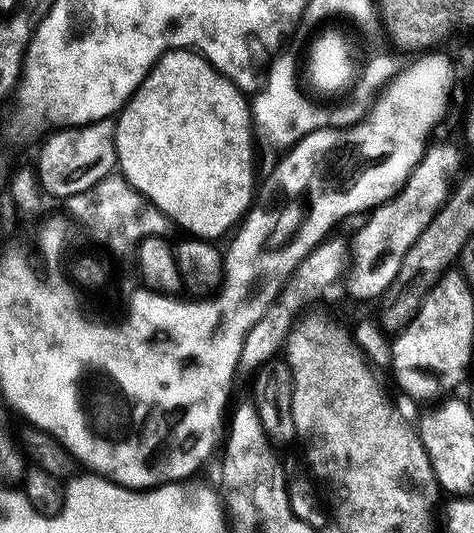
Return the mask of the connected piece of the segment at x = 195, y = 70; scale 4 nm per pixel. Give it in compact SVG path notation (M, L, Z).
M187 48L167 50L152 66L151 72L144 78L142 85L125 103L116 118L115 144L117 148L117 165L121 174L140 194L153 205L161 208L176 208L176 218L234 218L240 222L251 209L254 194L254 144L252 142L252 108L243 91L240 91L223 73L216 70L208 59Z

